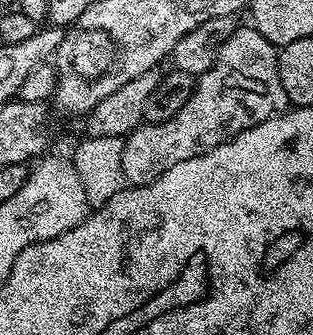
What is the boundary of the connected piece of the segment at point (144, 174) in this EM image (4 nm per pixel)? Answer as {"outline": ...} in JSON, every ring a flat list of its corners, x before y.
{"outline":[[238,27,223,43,211,68,196,78,191,99,167,123,142,123,122,143,122,175,130,186,146,185,175,163,195,159,235,135,290,108,279,79,278,50,256,27]]}

